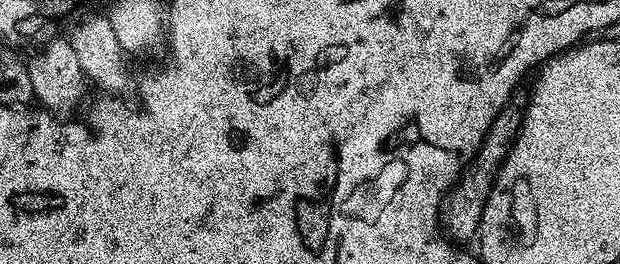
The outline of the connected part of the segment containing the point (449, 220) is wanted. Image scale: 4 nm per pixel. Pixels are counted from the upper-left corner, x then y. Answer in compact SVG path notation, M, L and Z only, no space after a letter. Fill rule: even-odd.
M509 104L493 120L481 148L473 156L466 170L463 171L463 177L455 183L453 189L447 193L443 199L443 208L441 211L441 230L452 243L467 244L467 242L476 237L479 233L481 216L485 212L485 204L489 200L489 194L509 152L515 143L515 135L519 132L519 127L523 124L523 116L520 107L515 104Z

